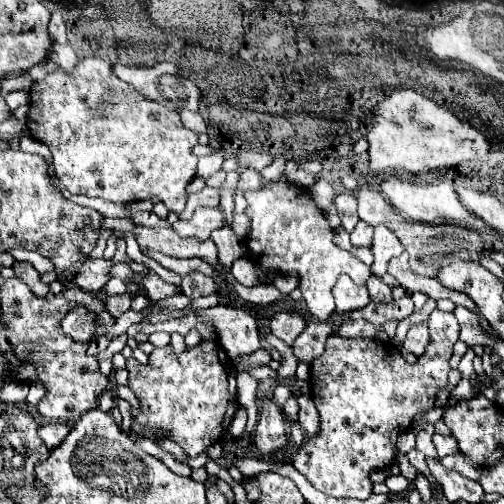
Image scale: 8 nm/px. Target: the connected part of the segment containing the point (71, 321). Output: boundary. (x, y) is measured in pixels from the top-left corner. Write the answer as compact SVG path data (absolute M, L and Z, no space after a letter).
M75 307L63 319L63 331L71 335L75 341L89 341L93 335L93 317L87 309Z

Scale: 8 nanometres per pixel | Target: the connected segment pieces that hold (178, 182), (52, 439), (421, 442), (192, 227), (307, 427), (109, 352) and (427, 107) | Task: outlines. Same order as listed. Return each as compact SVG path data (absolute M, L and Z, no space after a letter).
M87 57L87 59L81 59L71 73L65 73L63 69L57 69L55 73L49 73L45 79L33 83L29 107L31 107L29 115L27 115L29 135L49 147L49 151L53 153L55 173L57 173L59 181L71 193L81 193L81 195L87 195L87 197L101 197L101 199L107 199L107 201L113 201L113 203L133 203L133 201L143 201L143 199L157 197L159 201L163 201L169 207L169 211L183 211L185 201L187 201L187 185L197 175L197 157L193 153L193 147L197 145L197 133L193 133L193 131L189 131L181 125L181 119L179 119L177 111L169 111L161 103L147 101L145 97L141 97L133 87L129 87L125 81L121 81L113 73L113 67L109 63L105 63L103 59L97 59L97 57Z
M47 423L47 425L39 427L39 437L51 451L51 449L55 449L55 445L59 445L59 441L63 441L63 437L67 437L69 431L71 431L71 427L67 423Z
M427 425L423 431L417 433L417 449L427 459L437 459L437 451L435 451L435 445L433 445L431 437L433 437L433 425Z
M197 209L189 221L175 221L171 225L181 237L209 239L213 229L223 227L223 215L217 209Z
M309 395L299 397L299 425L305 431L307 439L319 435L319 413Z
M119 335L119 337L111 339L109 347L107 347L105 351L101 351L101 353L97 355L97 359L111 359L115 353L119 353L119 351L125 347L125 343L127 343L127 335Z
M399 89L381 103L381 121L367 133L369 169L375 173L421 173L455 167L463 161L483 159L491 147L489 139L469 121L461 121L447 107L437 105L413 89Z

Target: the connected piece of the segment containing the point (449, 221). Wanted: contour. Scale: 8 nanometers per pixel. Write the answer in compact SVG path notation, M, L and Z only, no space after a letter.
M391 177L381 187L383 187L383 193L387 195L389 203L399 213L403 213L405 219L413 219L413 221L427 223L427 225L459 225L459 227L479 231L485 239L493 239L499 235L481 217L473 217L473 213L467 213L467 209L463 209L463 203L459 201L459 195L453 187L453 181L441 181L439 185L419 185L419 183L401 181L397 177Z

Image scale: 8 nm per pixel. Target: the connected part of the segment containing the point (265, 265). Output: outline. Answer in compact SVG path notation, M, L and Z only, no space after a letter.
M275 155L273 163L259 171L263 179L261 189L245 193L245 199L249 203L245 213L251 219L247 249L253 261L265 271L297 273L299 289L303 293L309 313L321 321L327 321L335 311L333 285L337 283L337 277L345 273L357 285L365 285L371 277L371 271L353 253L343 251L333 243L333 229L329 227L323 211L317 207L311 193L295 187L289 181L281 181L285 173L285 163L285 155Z

